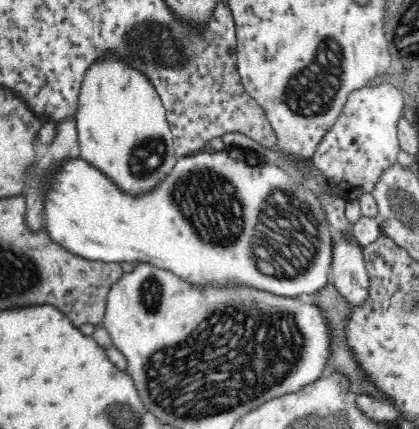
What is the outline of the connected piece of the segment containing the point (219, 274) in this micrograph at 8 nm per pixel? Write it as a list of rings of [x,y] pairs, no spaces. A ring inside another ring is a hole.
[[[231,149],[231,153],[197,153],[193,157],[181,157],[177,159],[173,170],[156,186],[149,191],[125,191],[117,182],[100,168],[84,161],[83,159],[73,159],[67,161],[57,175],[52,190],[48,193],[47,216],[45,219],[46,228],[50,231],[52,238],[66,247],[71,253],[79,255],[85,259],[103,263],[118,263],[133,265],[149,264],[154,268],[175,273],[179,279],[185,283],[191,283],[195,287],[249,287],[257,291],[265,291],[271,295],[279,297],[299,297],[299,295],[314,295],[329,284],[329,274],[332,271],[335,249],[335,237],[331,229],[331,222],[327,216],[320,196],[312,184],[309,187],[303,185],[303,181],[293,179],[284,167],[271,165],[264,158],[259,158],[253,153],[243,149]],[[261,263],[273,263],[275,271],[273,275],[265,275],[261,271]]]

